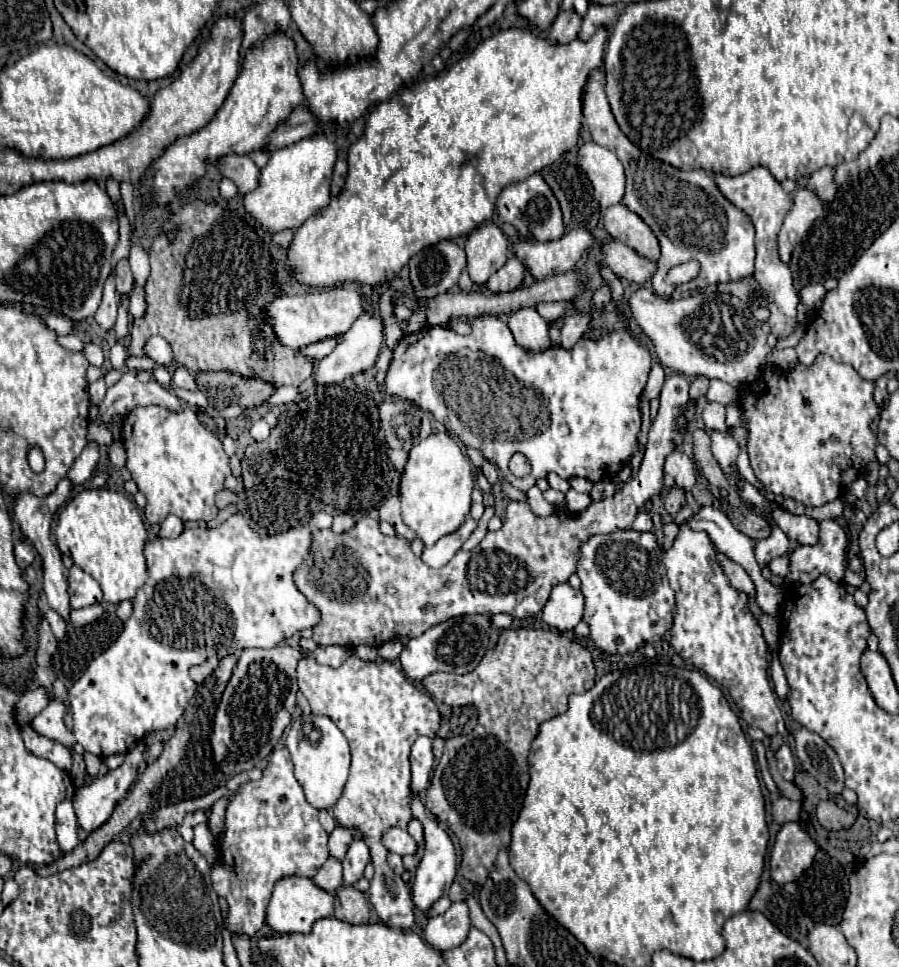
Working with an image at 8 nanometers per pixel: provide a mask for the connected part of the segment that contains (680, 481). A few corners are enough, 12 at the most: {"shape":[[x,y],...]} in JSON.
{"shape":[[682,452],[666,458],[664,472],[676,486],[690,492],[696,482],[694,462]]}

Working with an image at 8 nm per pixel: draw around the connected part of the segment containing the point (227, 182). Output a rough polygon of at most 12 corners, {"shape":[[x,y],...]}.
{"shape":[[228,178],[219,184],[220,196],[227,201],[238,194],[237,186]]}

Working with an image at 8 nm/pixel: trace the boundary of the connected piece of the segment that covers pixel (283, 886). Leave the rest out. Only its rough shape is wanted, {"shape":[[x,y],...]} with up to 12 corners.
{"shape":[[312,878],[274,884],[266,922],[274,932],[310,932],[334,912]]}

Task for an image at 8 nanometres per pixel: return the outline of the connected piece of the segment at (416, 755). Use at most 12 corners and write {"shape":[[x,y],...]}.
{"shape":[[420,736],[410,754],[412,792],[430,782],[432,738]]}

